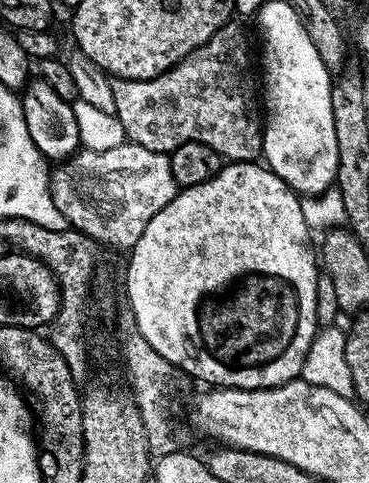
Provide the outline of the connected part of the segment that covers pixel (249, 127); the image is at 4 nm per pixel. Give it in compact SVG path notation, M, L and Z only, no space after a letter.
M237 22L223 25L206 44L163 74L150 80L114 79L112 85L115 115L123 122L126 141L166 154L183 146L183 142L203 142L229 162L253 162L261 156L263 104L259 99L259 80L255 75L254 57L253 60L249 57L249 40Z

